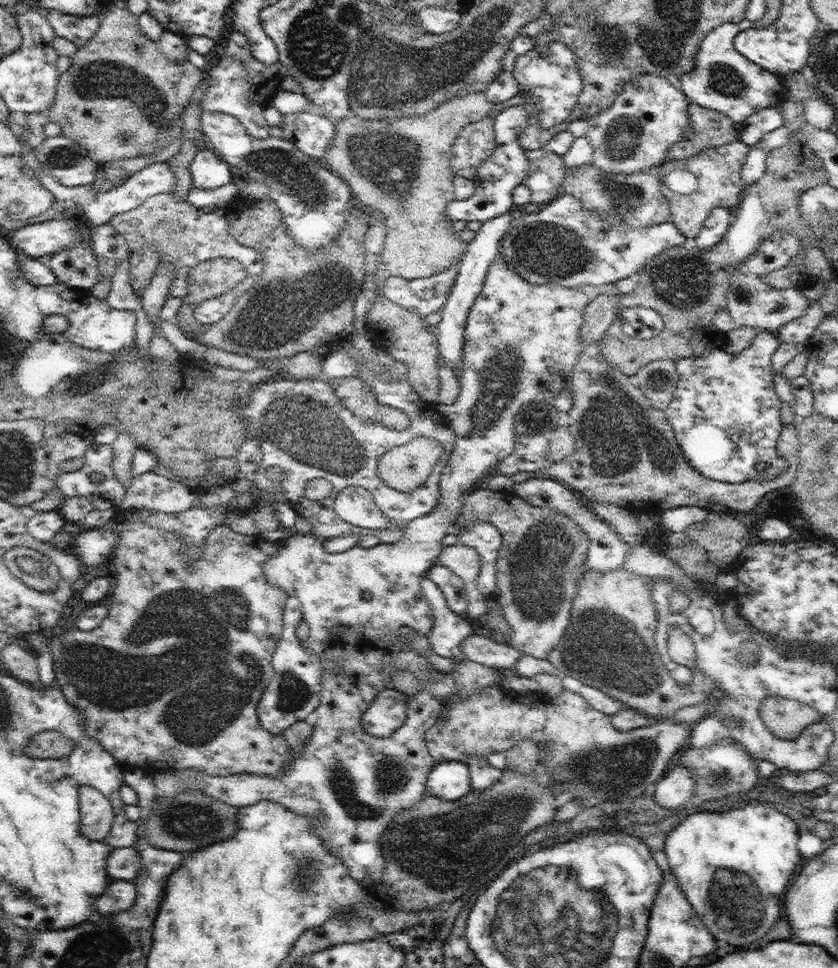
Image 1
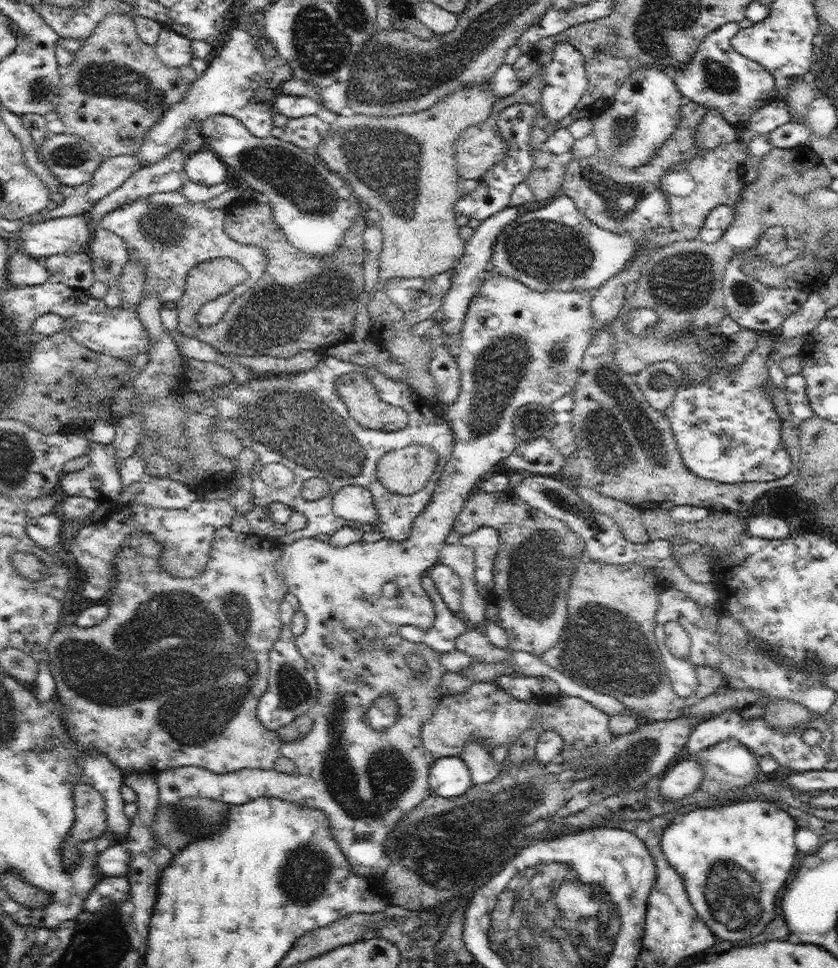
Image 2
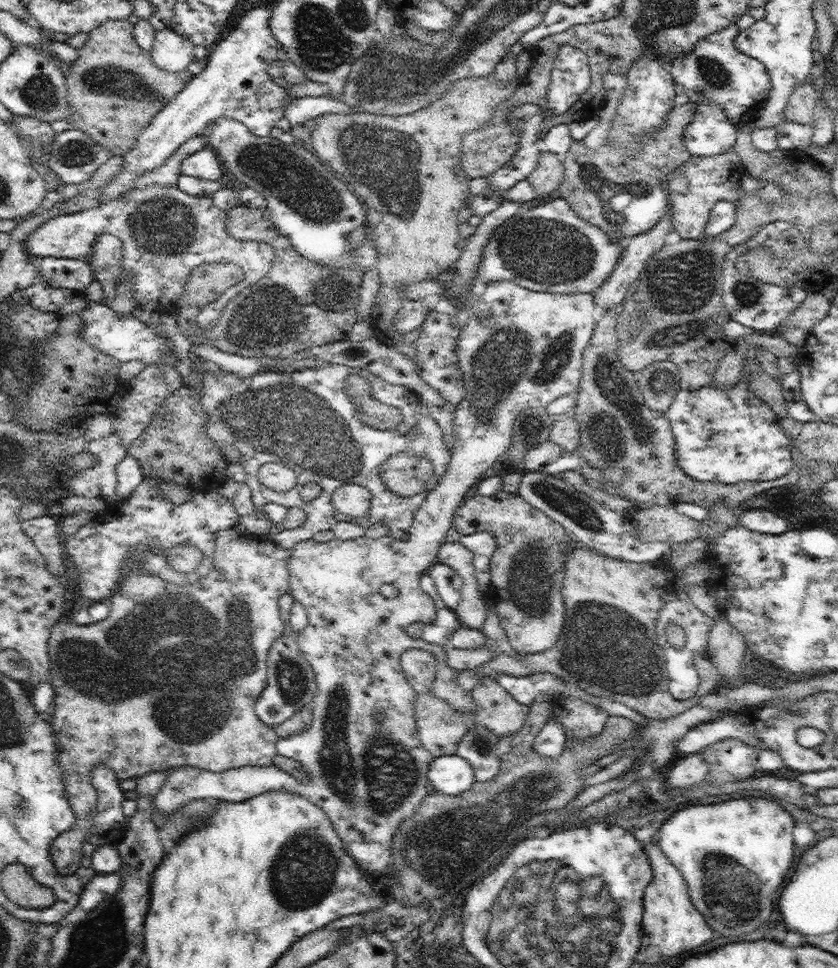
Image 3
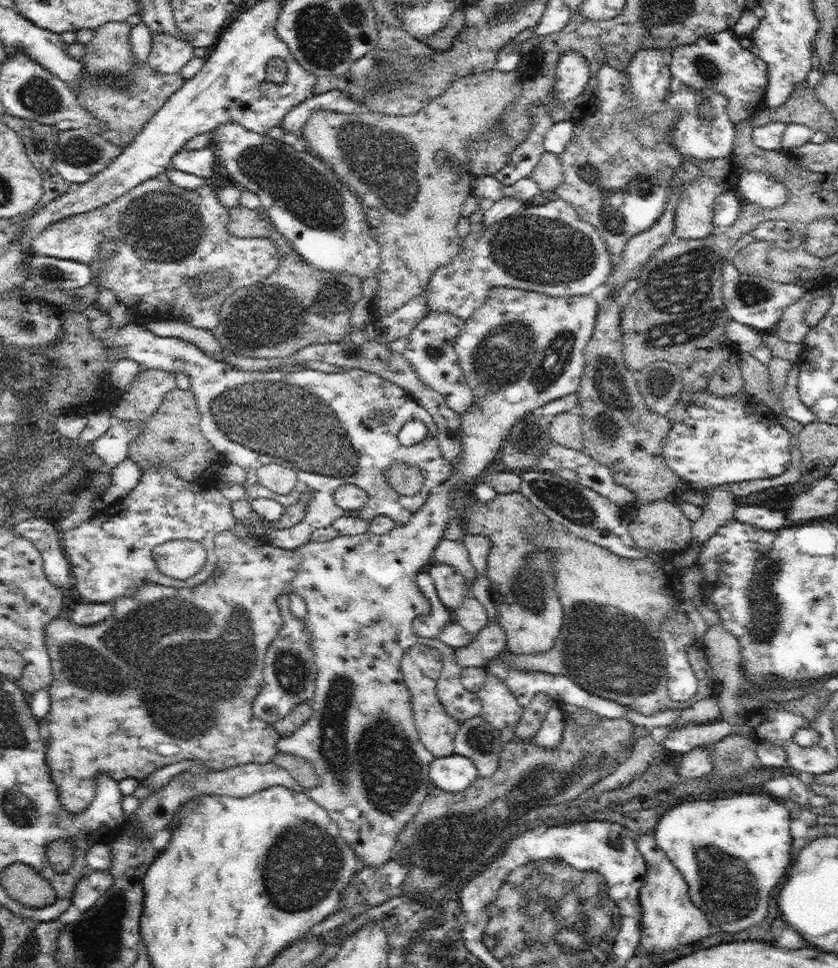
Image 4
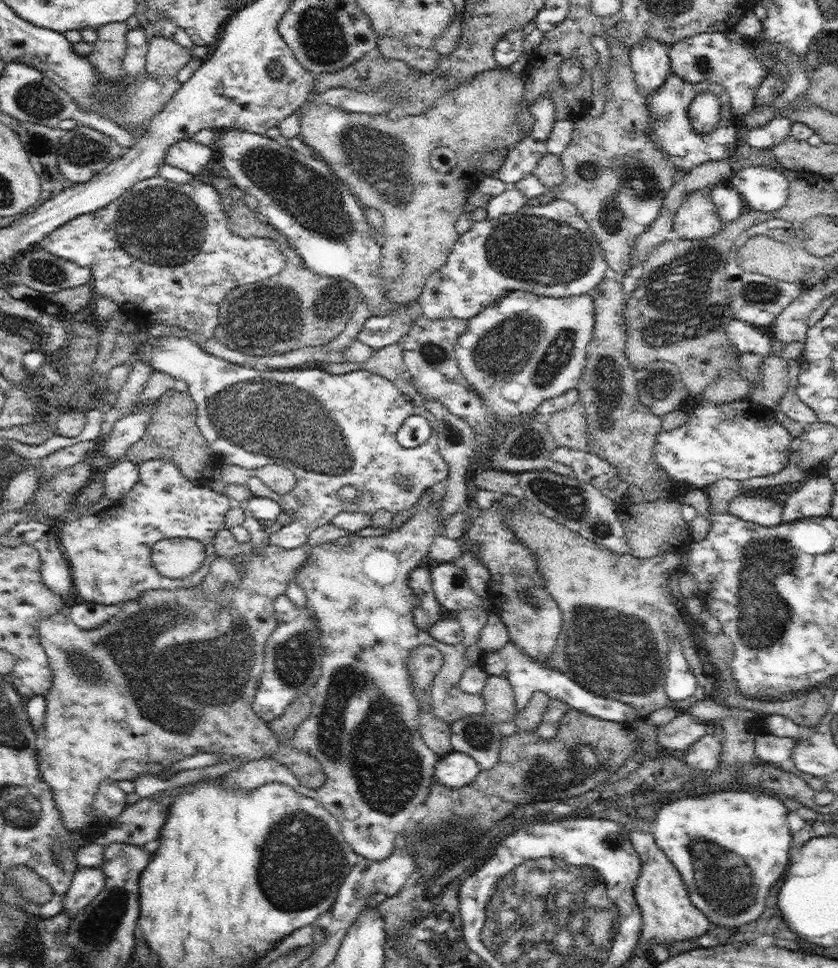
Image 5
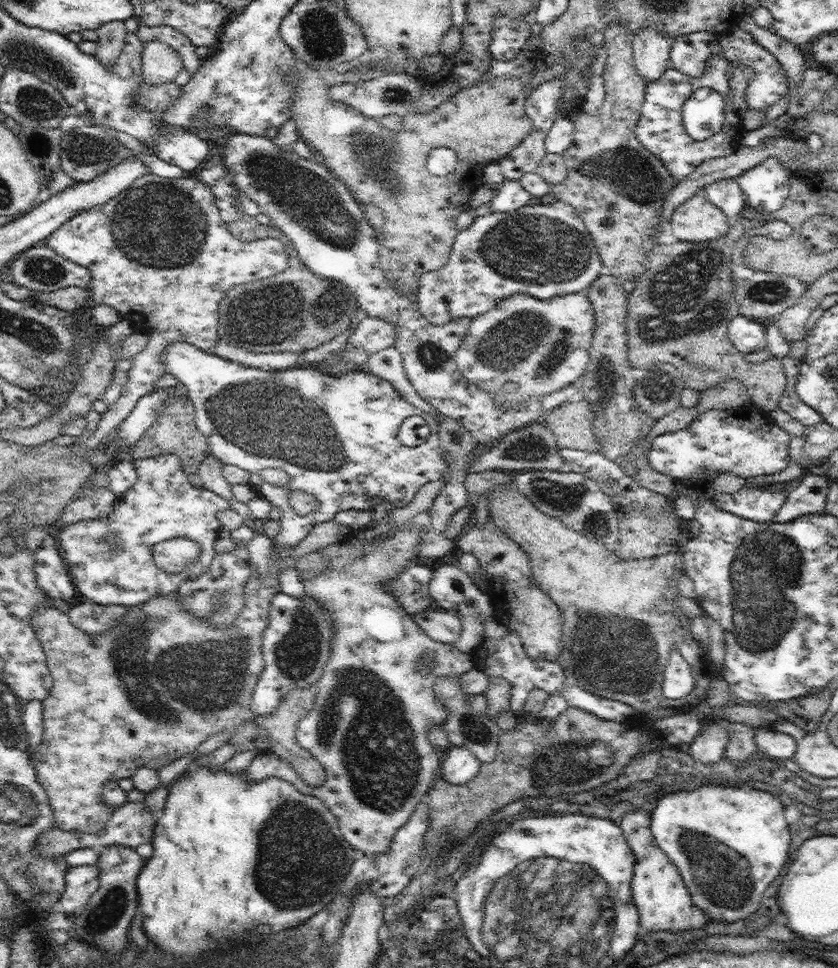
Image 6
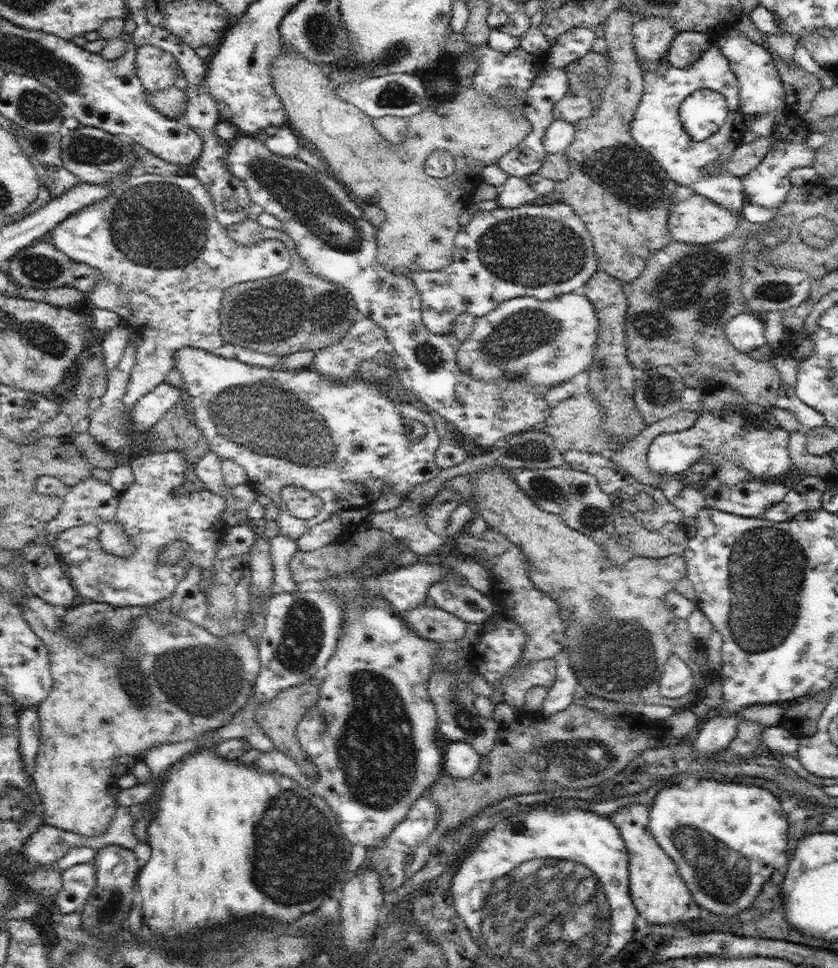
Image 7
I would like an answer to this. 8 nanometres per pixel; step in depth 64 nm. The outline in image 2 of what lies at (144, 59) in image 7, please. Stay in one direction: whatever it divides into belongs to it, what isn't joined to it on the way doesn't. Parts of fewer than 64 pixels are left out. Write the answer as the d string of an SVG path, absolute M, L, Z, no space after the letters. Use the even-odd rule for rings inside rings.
M162 28L154 48L158 60L170 68L182 68L192 62L192 42L168 28Z

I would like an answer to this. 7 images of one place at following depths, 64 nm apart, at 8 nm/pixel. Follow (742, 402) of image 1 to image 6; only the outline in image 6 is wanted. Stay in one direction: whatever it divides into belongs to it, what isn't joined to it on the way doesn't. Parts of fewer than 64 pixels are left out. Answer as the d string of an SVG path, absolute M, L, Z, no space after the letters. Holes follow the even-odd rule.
M750 405L722 410L706 410L682 430L662 433L652 441L648 460L654 470L675 480L698 475L715 477L722 471L740 475L746 480L760 474L786 470L790 462L788 445L791 435L780 428L768 413L756 413Z

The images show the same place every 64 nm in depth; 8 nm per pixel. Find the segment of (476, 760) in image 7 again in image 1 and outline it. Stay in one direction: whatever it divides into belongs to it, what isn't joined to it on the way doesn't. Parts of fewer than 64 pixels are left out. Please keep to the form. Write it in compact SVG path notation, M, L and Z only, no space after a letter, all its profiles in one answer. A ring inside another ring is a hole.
M457 760L435 763L428 775L427 788L428 794L449 801L466 796L473 789L468 765Z

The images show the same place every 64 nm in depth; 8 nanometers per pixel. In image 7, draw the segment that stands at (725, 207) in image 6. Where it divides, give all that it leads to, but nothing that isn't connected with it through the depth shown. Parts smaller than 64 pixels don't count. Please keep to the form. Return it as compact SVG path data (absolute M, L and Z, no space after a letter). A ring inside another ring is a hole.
M711 35L709 46L702 51L696 63L688 68L672 65L667 58L662 58L656 69L644 69L644 94L630 123L630 134L639 147L648 151L658 164L668 173L668 176L679 186L686 186L696 194L702 194L710 200L740 214L747 202L742 186L742 179L724 169L718 172L706 171L714 164L722 164L735 153L738 145L743 143L746 127L746 115L740 110L739 86L737 78L730 70L726 56L722 54L717 35ZM710 88L726 97L728 116L724 124L706 140L694 141L683 129L679 119L679 108L682 101L695 90Z

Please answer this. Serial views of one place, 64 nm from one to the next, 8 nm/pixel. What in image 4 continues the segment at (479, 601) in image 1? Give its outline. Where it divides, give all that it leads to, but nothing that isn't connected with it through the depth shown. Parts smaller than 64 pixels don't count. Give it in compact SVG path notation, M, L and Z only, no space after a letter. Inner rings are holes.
M444 537L440 539L434 553L432 553L433 561L456 567L466 577L468 594L466 594L464 604L455 610L456 623L466 628L470 634L477 636L489 619L488 615L486 615L486 609L472 594L472 586L477 572L470 563L469 557L468 550L464 547L462 540L448 540Z

